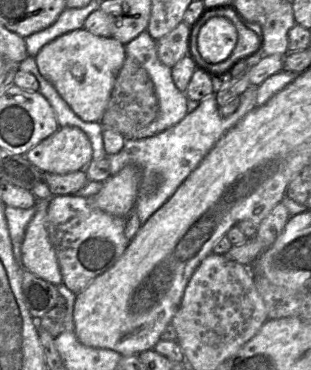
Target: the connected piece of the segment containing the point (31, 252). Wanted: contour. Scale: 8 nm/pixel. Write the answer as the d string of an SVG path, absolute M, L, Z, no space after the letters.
M41 199L35 204L35 214L26 228L21 246L22 268L57 286L63 283L63 278L46 228L49 201Z

